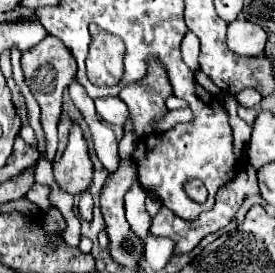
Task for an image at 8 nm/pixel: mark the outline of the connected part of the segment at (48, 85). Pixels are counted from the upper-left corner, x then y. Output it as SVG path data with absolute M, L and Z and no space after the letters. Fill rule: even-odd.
M46 36L42 42L38 42L34 48L26 50L22 54L22 70L24 70L24 82L30 88L32 96L36 98L36 102L40 104L40 122L46 134L46 156L50 160L54 160L54 152L56 152L56 126L58 126L58 118L60 118L60 102L62 102L62 92L70 86L70 82L76 76L76 60L74 54L64 46L64 42L56 36Z

